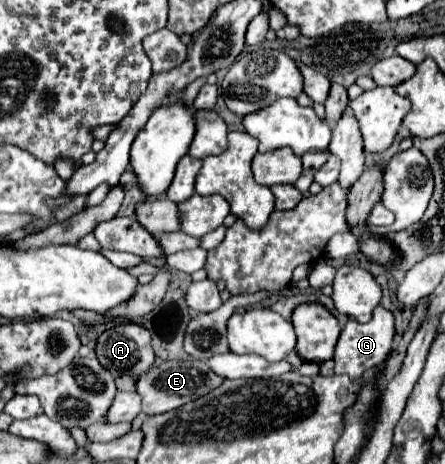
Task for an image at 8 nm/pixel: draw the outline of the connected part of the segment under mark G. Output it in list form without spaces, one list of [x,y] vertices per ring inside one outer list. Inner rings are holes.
[[[379,305],[373,311],[373,317],[367,325],[359,325],[357,321],[349,319],[345,329],[341,331],[341,337],[335,347],[335,373],[347,373],[351,381],[359,381],[365,373],[381,365],[381,361],[387,361],[391,349],[393,349],[393,339],[395,339],[395,317],[389,309]]]

